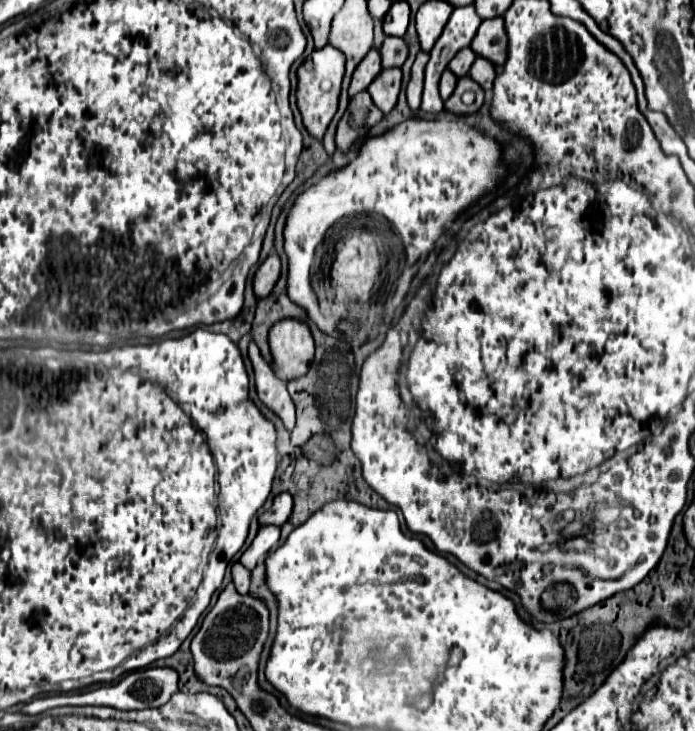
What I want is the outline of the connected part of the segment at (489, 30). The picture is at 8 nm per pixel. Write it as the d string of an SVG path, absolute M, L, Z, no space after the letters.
M503 18L483 20L471 42L471 48L477 56L483 56L489 62L501 66L507 58L507 36L503 28Z

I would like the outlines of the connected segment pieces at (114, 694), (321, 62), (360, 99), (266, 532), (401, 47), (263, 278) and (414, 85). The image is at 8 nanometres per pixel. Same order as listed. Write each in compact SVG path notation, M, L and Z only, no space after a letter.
M145 668L137 672L129 672L117 684L101 686L89 692L75 692L75 694L51 694L51 696L41 696L35 698L27 704L23 704L21 712L23 714L39 714L49 708L57 706L111 706L117 710L143 710L143 708L159 708L163 706L171 694L177 692L177 672L173 668Z
M327 44L321 50L313 50L311 56L307 58L307 62L303 62L299 66L299 70L297 70L297 78L299 78L299 84L297 84L297 108L299 108L301 116L303 116L303 124L305 124L307 132L317 140L323 140L325 130L327 130L331 118L337 112L343 74L345 74L345 58L331 44Z
M363 92L355 98L351 98L349 108L345 110L339 126L337 126L337 148L347 154L353 144L363 140L369 130L379 124L383 118L383 112L373 104L369 92Z
M261 526L253 544L243 552L241 564L253 570L257 562L261 562L273 548L277 548L279 542L279 528L277 526Z
M385 38L381 46L381 64L383 68L401 68L407 60L407 44L403 38Z
M271 252L269 258L259 266L259 270L255 274L253 288L255 288L257 298L265 298L273 290L279 274L281 274L281 260L279 260L277 252Z
M419 52L417 58L415 58L415 64L411 68L411 80L407 84L407 102L409 102L409 108L415 112L419 110L419 104L421 104L421 92L423 92L423 70L425 70L425 64L429 60L429 54L427 52Z

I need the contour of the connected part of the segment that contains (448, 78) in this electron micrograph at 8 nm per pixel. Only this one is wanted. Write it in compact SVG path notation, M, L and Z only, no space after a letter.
M445 70L441 76L441 82L439 82L439 92L441 92L443 100L447 100L453 94L455 84L457 84L457 76L451 74L451 70Z

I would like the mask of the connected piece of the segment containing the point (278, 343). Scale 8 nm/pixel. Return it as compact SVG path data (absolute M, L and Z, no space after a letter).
M283 318L283 322L271 326L269 346L275 360L275 372L283 380L303 376L315 354L309 326L295 318Z

